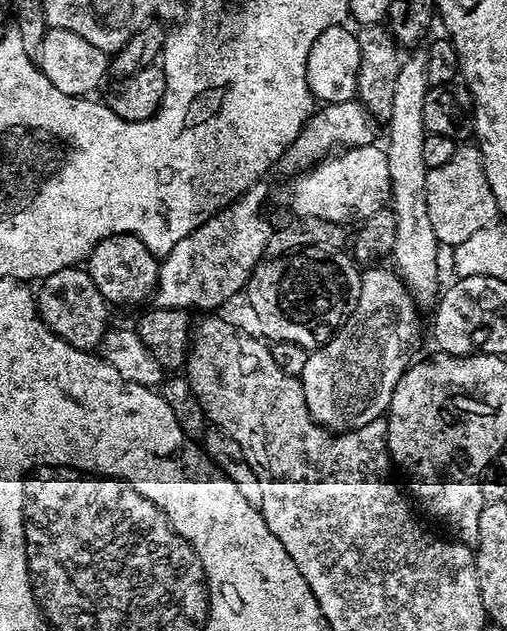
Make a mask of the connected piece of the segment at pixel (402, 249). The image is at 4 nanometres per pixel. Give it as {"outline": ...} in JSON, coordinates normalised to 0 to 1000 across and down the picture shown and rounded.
{"outline":[[[822,79],[817,89],[801,87],[791,97],[791,109],[779,124],[779,155],[771,162],[771,174],[763,179],[767,190],[767,223],[755,228],[763,244],[763,271],[771,279],[771,334],[783,347],[779,365],[779,384],[771,412],[777,412],[779,429],[799,448],[801,458],[819,471],[821,480],[834,485],[852,483],[864,474],[866,455],[862,456],[862,393],[866,382],[858,365],[850,365],[850,345],[842,345],[842,314],[838,312],[838,290],[846,268],[834,257],[834,219],[842,214],[834,200],[834,155],[842,149],[846,132],[842,130],[842,98],[836,81]]]}

